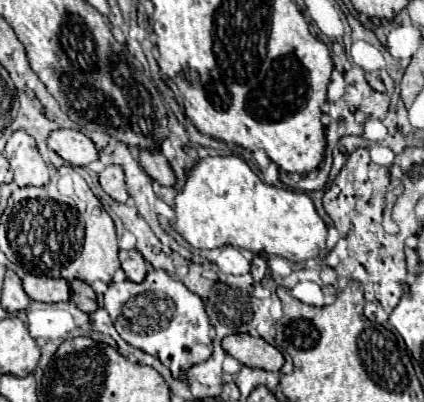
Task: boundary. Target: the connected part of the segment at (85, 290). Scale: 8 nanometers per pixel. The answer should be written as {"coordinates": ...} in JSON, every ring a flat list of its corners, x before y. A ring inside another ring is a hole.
{"coordinates":[[74,279,70,283,70,291,72,291,72,301,76,303,76,307,80,311,86,311,86,313,92,313,98,309,98,303,96,303,96,295,94,295,94,289,80,281,80,279]]}

